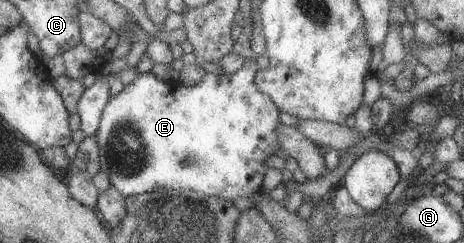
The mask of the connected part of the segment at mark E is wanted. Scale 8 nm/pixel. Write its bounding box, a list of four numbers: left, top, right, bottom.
[97,57,282,202]

